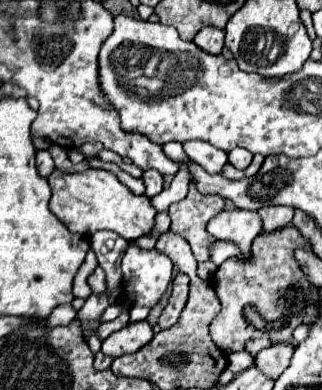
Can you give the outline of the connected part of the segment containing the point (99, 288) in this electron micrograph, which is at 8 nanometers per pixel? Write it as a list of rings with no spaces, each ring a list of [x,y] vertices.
[[[97,266],[97,268],[93,270],[93,274],[87,278],[87,282],[89,282],[93,294],[105,294],[105,292],[107,292],[107,282],[105,282],[105,272],[103,272],[103,268]]]

